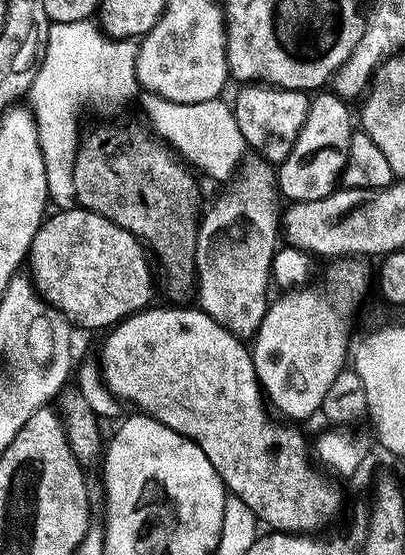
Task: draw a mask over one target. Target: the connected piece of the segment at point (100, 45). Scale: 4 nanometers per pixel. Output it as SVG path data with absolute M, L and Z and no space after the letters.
M87 18L49 25L46 56L26 98L38 128L38 142L46 164L48 197L53 207L70 210L77 205L72 173L76 151L82 141L80 113L87 106L116 110L141 89L136 79L137 47L135 41L108 37L95 21Z

